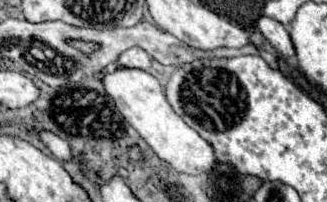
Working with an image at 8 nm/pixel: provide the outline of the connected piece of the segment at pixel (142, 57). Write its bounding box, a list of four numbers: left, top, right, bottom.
[118,48,152,70]

